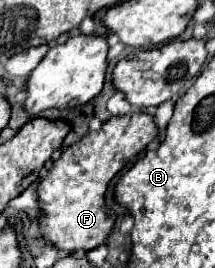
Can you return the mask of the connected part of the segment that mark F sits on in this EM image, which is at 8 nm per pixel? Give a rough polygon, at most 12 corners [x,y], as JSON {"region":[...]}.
{"region":[[153,115],[111,117],[39,183],[59,249],[107,243],[111,179],[157,137]]}

